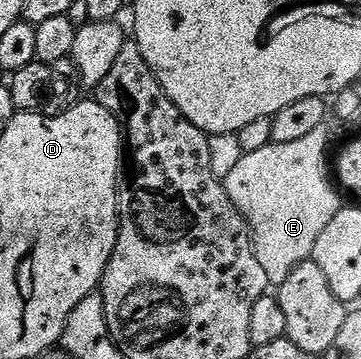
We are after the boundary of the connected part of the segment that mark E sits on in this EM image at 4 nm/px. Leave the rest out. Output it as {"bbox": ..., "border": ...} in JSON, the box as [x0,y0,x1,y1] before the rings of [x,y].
{"bbox":[225,124,341,287],"border":[[[324,124],[293,143],[272,143],[269,147],[261,147],[261,151],[245,153],[225,180],[229,199],[251,229],[257,260],[261,262],[261,267],[272,286],[278,287],[300,263],[314,254],[317,235],[325,231],[333,215],[341,208],[340,190],[333,181],[331,186],[331,181],[327,178],[327,130],[328,126]]]}

